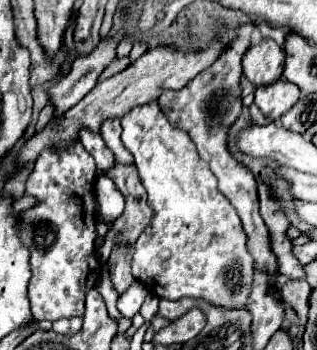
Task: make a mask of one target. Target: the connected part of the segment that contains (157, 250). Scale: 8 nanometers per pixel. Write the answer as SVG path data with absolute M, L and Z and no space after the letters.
M157 101L133 107L121 117L123 143L131 151L139 177L147 189L147 203L153 209L153 219L139 235L133 255L133 275L143 281L149 293L161 299L195 297L223 307L245 307L249 295L249 279L253 277L253 257L247 249L247 237L243 233L237 211L227 197L217 189L217 179L211 175L209 165L197 155L197 149L183 129L169 123Z

